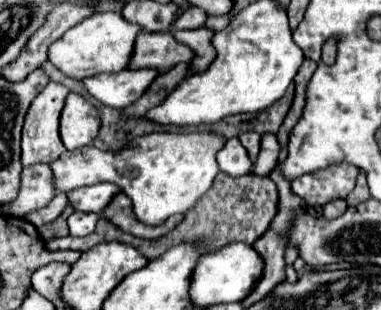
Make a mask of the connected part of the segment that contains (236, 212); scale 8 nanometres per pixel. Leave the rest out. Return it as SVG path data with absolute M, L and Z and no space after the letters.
M220 172L216 176L212 188L208 190L208 194L204 194L204 198L200 198L200 202L186 214L184 222L180 222L176 226L176 230L168 232L166 236L162 236L158 240L144 240L144 238L136 238L132 234L124 234L118 228L114 228L110 222L100 218L98 226L92 234L82 236L82 238L74 238L74 236L50 238L50 240L46 240L46 246L48 246L48 250L70 248L70 250L84 252L102 242L122 242L122 244L138 248L138 252L146 260L154 260L154 258L162 256L166 250L170 250L176 244L196 244L196 246L204 246L208 250L220 250L232 242L244 242L244 244L252 246L256 242L256 238L260 238L272 224L276 210L278 210L278 190L276 190L276 184L268 176L244 174L238 178L232 178L232 176Z

